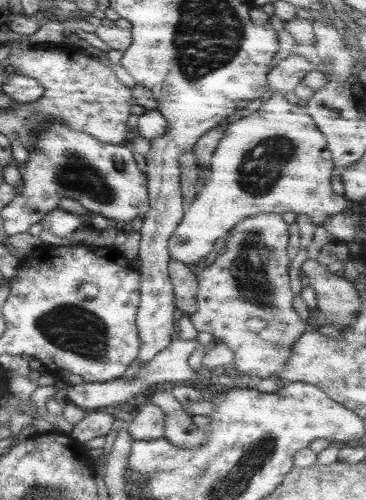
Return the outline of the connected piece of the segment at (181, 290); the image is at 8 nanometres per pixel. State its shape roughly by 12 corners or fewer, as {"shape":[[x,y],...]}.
{"shape":[[170,258],[175,308],[195,312],[196,270]]}

